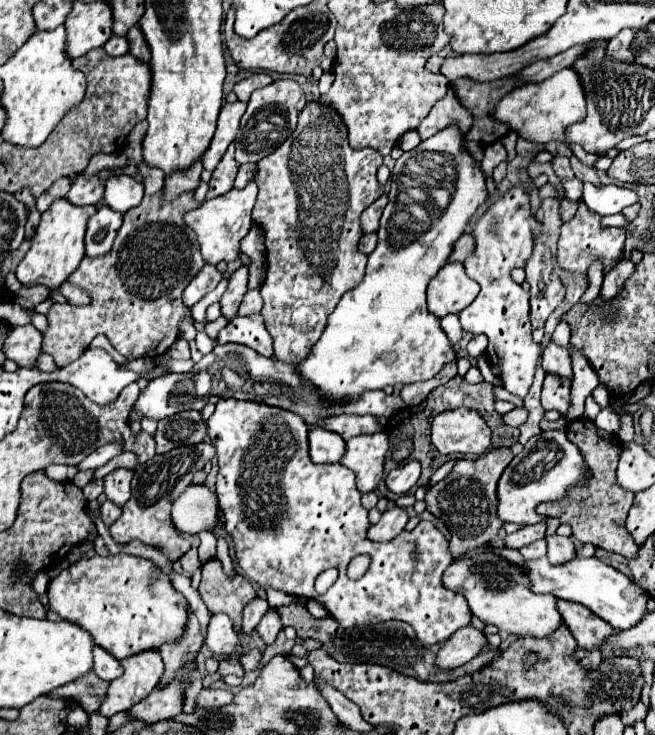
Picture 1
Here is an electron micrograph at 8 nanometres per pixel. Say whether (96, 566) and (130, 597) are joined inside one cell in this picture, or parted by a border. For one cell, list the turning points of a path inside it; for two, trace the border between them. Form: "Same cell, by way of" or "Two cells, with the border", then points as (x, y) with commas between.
Same cell, by way of (109, 587)

